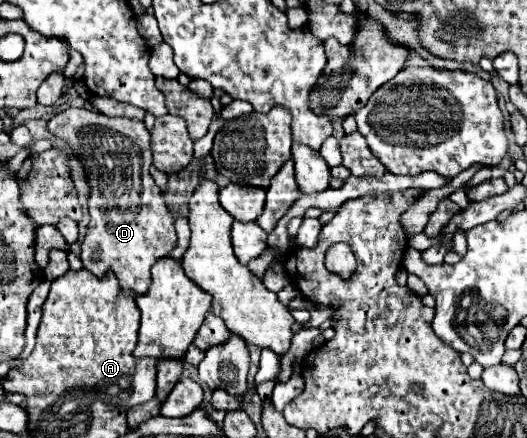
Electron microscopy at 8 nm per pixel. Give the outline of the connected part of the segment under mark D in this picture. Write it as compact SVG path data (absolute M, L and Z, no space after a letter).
M78 109L76 127L72 127L70 121L72 117L64 113L64 133L60 135L72 147L76 157L82 161L86 181L90 185L90 195L88 195L90 223L86 229L86 235L82 241L82 253L80 253L84 269L94 273L96 277L102 277L104 271L112 271L118 277L122 289L132 289L138 295L142 295L150 287L150 267L160 257L168 257L176 245L174 215L168 211L160 187L150 177L150 167L152 167L150 133L140 121L110 119L106 115L100 115L88 109Z

